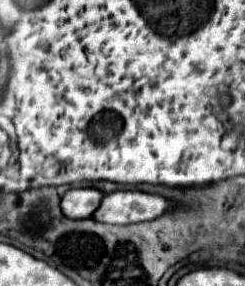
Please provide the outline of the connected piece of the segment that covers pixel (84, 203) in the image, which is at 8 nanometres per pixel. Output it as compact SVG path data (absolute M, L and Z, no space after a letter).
M91 187L71 189L61 199L61 211L67 219L87 219L97 209L103 193Z

